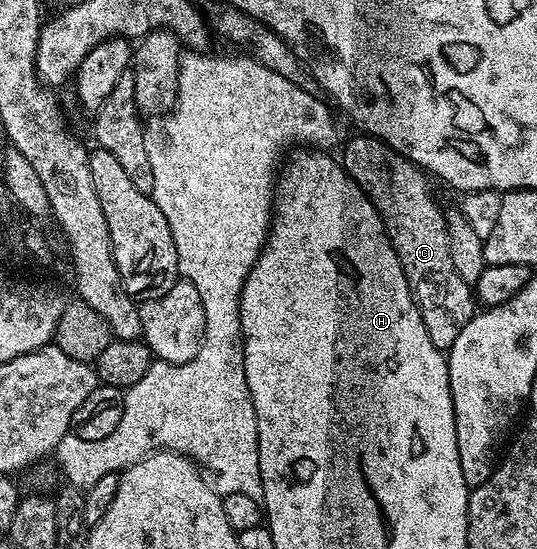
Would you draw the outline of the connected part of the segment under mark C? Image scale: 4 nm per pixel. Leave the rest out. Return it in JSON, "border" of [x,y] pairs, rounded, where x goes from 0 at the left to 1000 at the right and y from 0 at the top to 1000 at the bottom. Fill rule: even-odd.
{"border":[[[667,244],[639,270],[635,297],[657,332],[672,339],[672,346],[695,368],[702,390],[713,399],[724,441],[747,477],[747,492],[765,523],[765,537],[773,541],[773,556],[784,572],[784,587],[791,587],[791,601],[799,601],[799,617],[814,638],[831,643],[851,623],[851,608],[866,601],[866,594],[886,572],[888,548],[875,515],[862,512],[855,488],[847,483],[847,466],[840,461],[840,430],[832,424],[832,401],[818,388],[818,372],[803,352],[804,330],[797,315],[749,281],[726,270],[700,248]]]}

